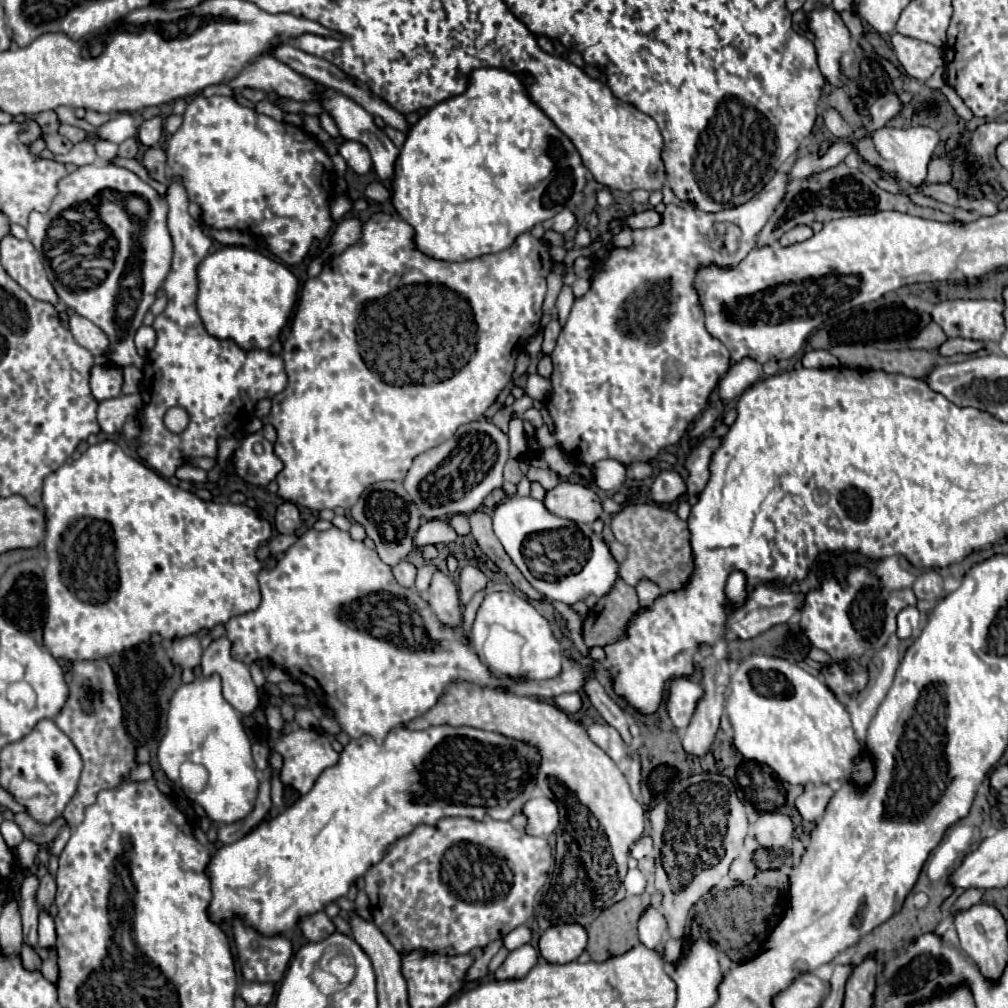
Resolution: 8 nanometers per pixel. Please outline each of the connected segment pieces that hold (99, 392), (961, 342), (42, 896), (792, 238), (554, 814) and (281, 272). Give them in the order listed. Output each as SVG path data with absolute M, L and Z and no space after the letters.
M95 364L91 368L91 392L93 396L103 402L121 394L123 374L119 366L113 364Z
M947 338L941 346L939 346L939 356L955 356L955 354L971 354L977 352L979 348L983 348L983 342L975 342L975 340L965 340L965 338Z
M45 874L41 878L41 884L39 884L39 892L37 892L37 900L43 908L49 908L53 904L53 898L55 898L55 876L53 874Z
M795 226L793 230L789 230L787 234L783 234L781 238L781 246L791 246L791 244L797 244L797 242L803 242L807 238L813 236L813 230L809 226Z
M533 798L523 806L521 812L529 818L525 828L527 834L547 838L559 826L559 808L555 802L551 802L551 798Z
M225 246L197 266L197 310L205 330L219 338L231 338L243 350L265 350L287 324L297 300L297 278L281 264L243 246Z

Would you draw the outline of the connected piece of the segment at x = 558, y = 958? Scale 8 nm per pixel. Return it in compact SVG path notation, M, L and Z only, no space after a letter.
M579 924L551 926L541 934L539 952L551 964L567 964L581 956L587 944L587 930Z

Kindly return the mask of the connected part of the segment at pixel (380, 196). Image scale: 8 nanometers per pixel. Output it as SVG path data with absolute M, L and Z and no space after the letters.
M371 182L367 188L365 188L365 196L375 200L375 202L385 202L389 198L389 188L381 182Z

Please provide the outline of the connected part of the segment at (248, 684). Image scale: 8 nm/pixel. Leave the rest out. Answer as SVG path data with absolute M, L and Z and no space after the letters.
M221 636L203 652L201 668L205 676L219 674L223 680L223 698L241 714L251 716L259 708L259 692L249 676L249 668L231 658L231 642Z

